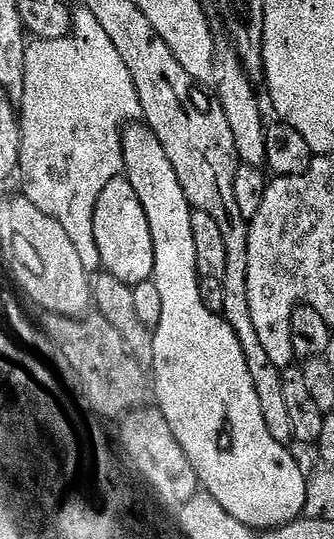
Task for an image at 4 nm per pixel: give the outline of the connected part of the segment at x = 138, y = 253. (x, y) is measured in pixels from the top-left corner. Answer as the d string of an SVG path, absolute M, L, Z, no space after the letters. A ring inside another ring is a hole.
M117 178L101 190L93 214L93 238L102 271L113 274L121 282L137 285L151 279L153 274L153 238L149 234L145 210L126 178Z

